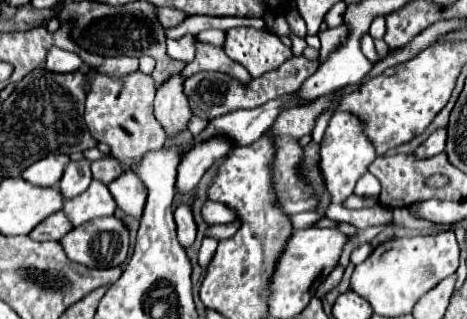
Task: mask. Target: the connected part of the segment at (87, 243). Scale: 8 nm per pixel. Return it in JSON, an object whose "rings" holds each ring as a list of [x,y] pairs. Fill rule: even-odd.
{"rings":[[[100,217],[100,219],[92,219],[80,227],[74,227],[72,231],[68,231],[62,237],[60,245],[62,245],[64,253],[68,255],[68,259],[76,261],[80,265],[96,267],[96,269],[118,267],[128,257],[128,231],[116,217]]]}

